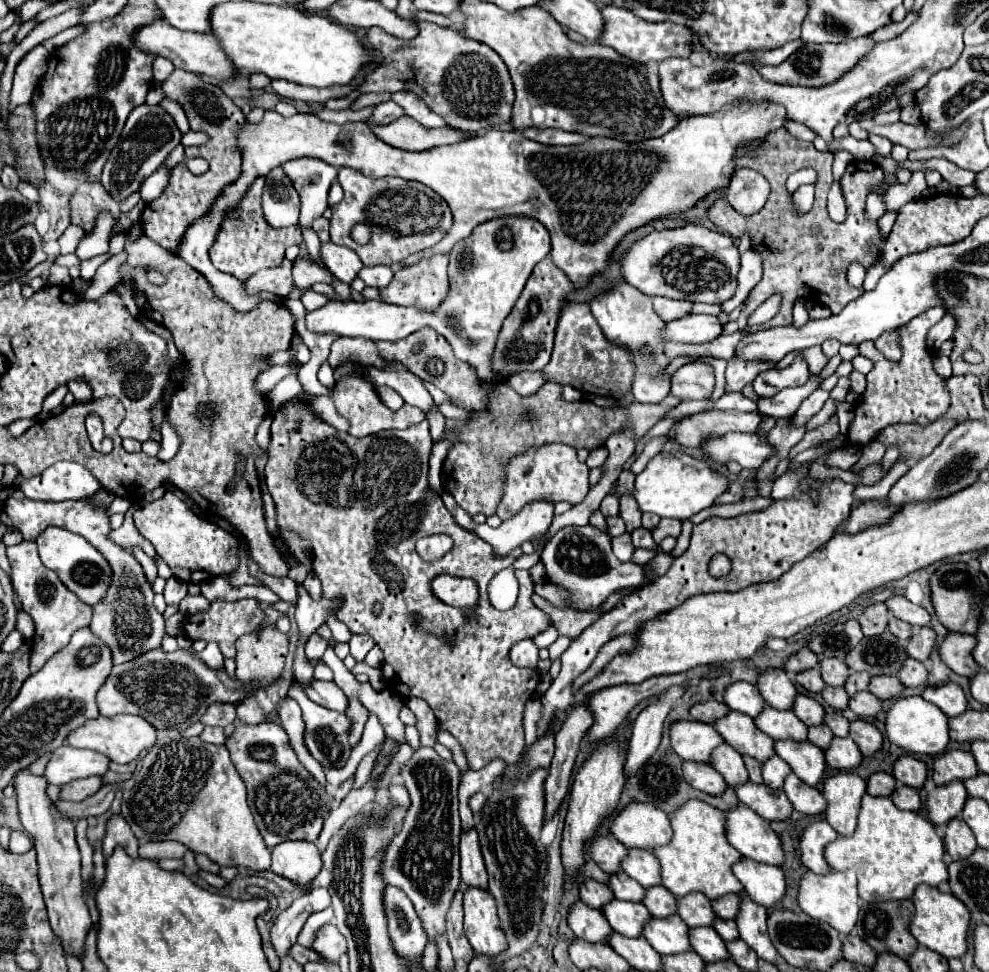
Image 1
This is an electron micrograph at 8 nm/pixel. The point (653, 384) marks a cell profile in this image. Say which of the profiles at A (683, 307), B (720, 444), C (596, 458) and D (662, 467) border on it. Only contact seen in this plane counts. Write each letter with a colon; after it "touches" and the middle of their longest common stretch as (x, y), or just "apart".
A: touches (656, 312)
B: apart
C: apart
D: apart

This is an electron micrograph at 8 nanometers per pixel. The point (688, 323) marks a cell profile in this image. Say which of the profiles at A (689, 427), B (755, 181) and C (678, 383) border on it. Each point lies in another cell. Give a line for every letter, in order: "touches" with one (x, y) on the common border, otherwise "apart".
A: apart
B: apart
C: apart

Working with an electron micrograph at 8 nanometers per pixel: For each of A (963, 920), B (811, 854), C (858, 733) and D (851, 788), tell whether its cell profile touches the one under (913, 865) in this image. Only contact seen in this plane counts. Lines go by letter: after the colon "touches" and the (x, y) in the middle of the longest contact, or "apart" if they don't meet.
A: touches (925, 884)
B: touches (823, 851)
C: apart
D: touches (857, 818)

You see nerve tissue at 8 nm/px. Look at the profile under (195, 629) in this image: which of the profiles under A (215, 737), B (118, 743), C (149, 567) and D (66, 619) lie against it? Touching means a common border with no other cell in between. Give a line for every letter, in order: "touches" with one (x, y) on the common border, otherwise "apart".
A: apart
B: apart
C: apart
D: apart

